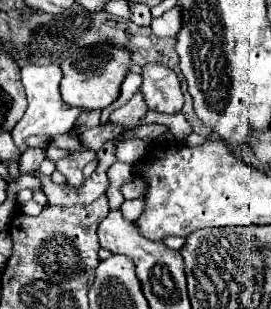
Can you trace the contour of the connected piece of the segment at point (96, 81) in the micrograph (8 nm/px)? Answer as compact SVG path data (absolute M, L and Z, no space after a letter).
M90 44L78 48L60 64L64 72L64 78L60 82L64 102L68 102L68 106L80 106L84 110L104 110L120 96L120 84L130 72L130 62L132 52L114 44Z

